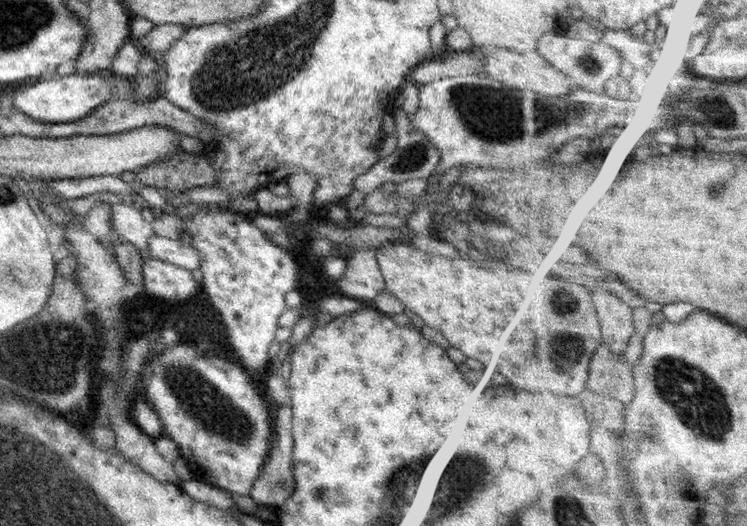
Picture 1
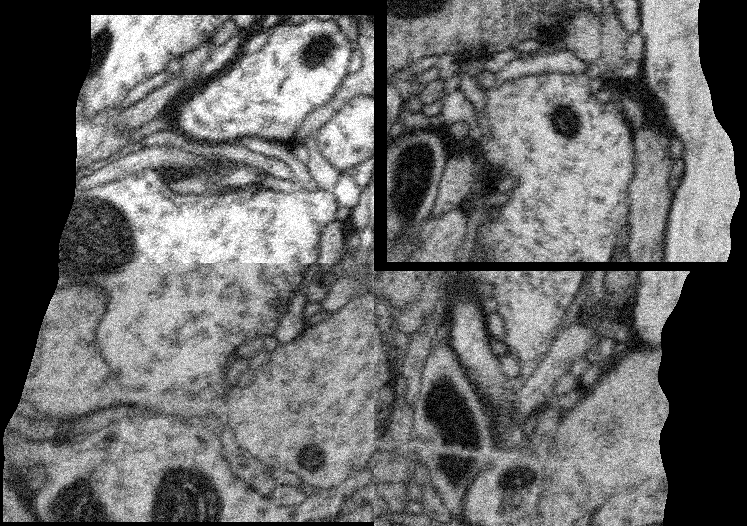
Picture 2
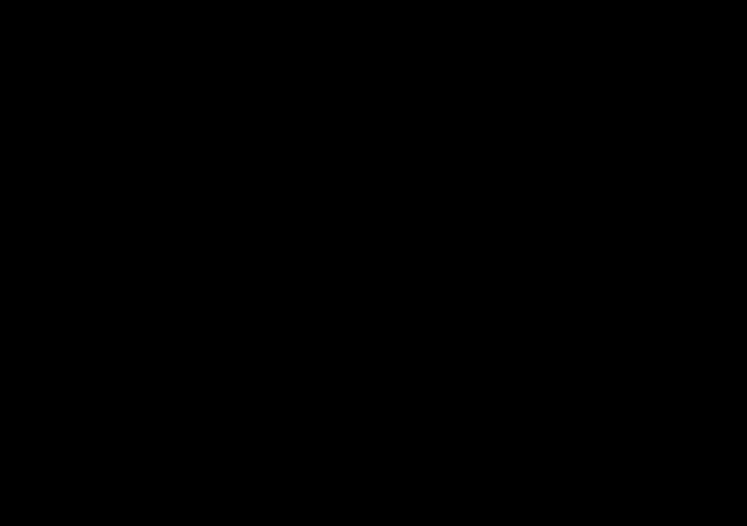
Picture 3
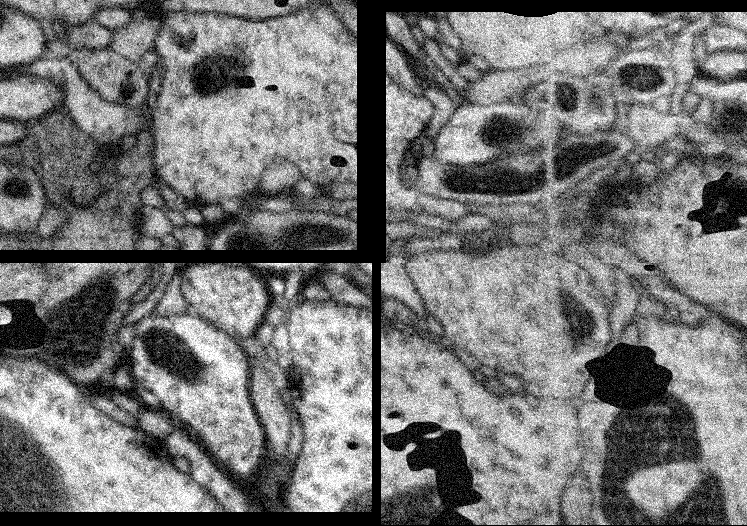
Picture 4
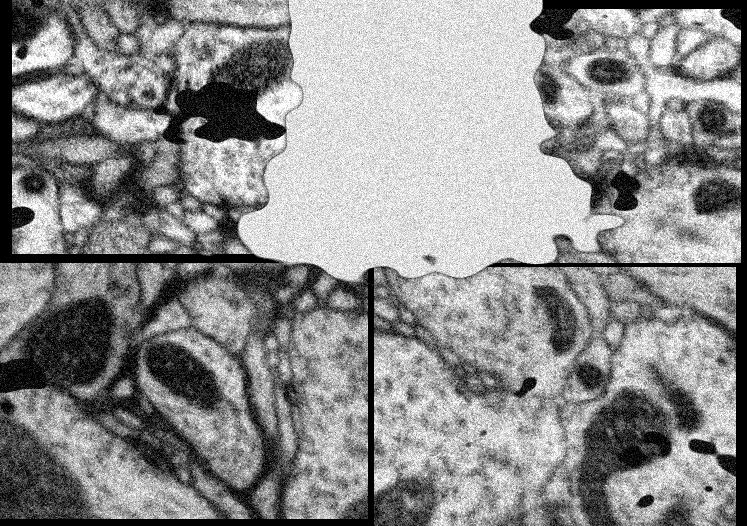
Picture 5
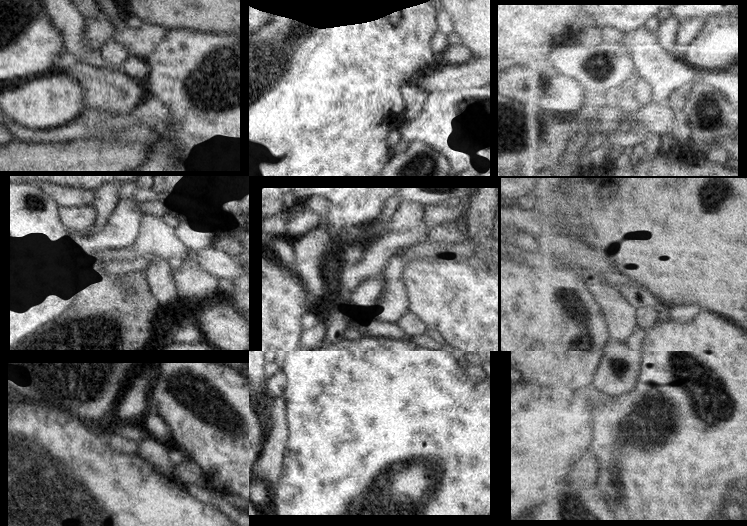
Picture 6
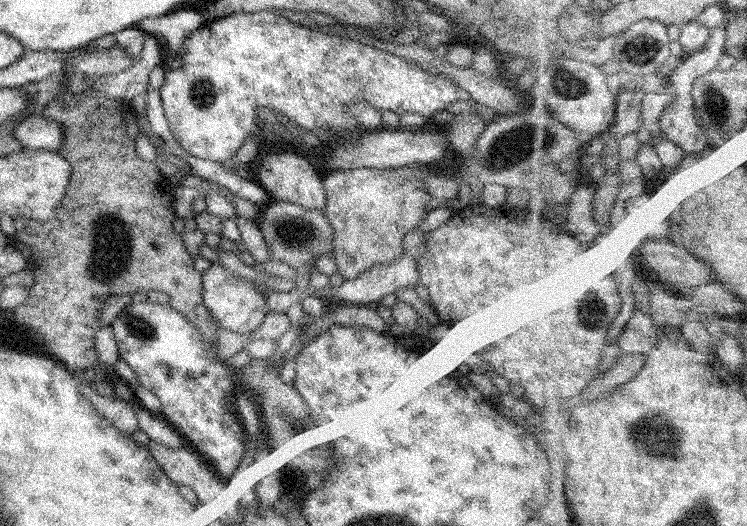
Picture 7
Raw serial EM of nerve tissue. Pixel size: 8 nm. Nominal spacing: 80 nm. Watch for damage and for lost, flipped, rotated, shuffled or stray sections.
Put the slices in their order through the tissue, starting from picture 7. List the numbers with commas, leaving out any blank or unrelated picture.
7, 2, 4, 5, 6, 1

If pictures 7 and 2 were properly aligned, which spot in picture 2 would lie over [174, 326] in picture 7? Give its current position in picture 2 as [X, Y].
[329, 75]

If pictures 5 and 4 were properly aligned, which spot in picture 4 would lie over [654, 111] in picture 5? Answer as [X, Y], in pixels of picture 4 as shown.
[674, 111]

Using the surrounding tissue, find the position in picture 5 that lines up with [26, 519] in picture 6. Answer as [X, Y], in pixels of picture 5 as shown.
[16, 503]

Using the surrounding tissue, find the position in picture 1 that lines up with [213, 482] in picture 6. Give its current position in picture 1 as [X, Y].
[202, 473]

